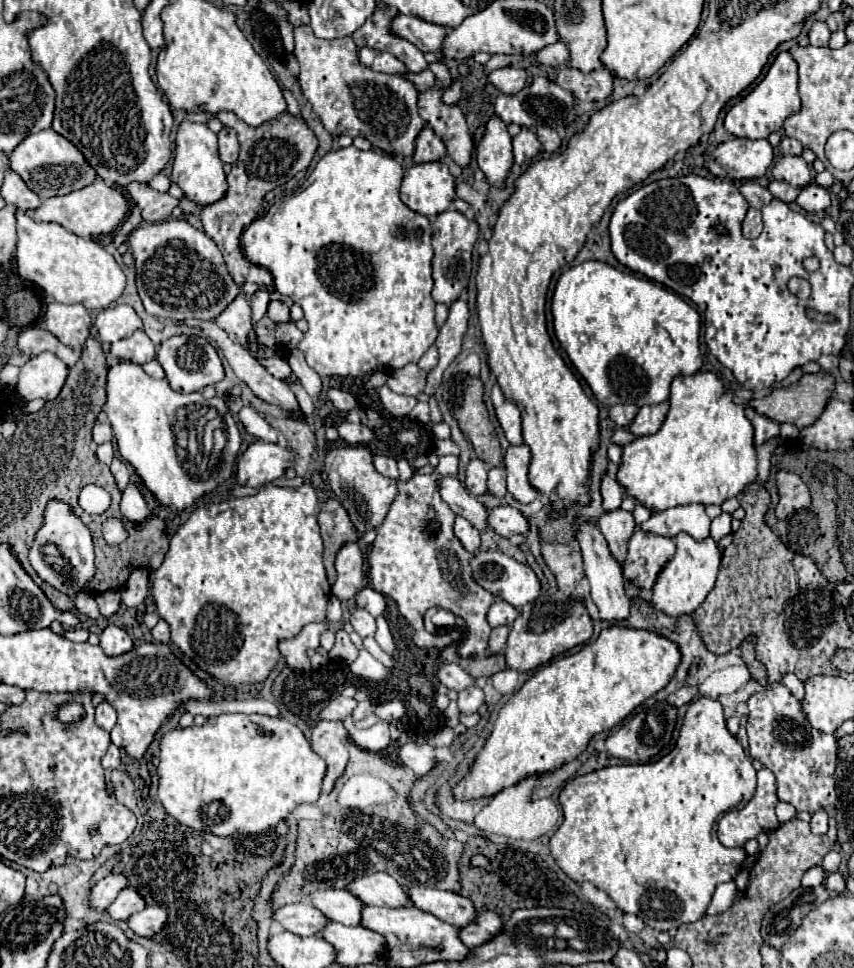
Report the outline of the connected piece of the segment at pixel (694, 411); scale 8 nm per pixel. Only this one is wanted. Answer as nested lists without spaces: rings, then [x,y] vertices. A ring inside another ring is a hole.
[[[698,371],[696,375],[674,379],[666,421],[658,433],[650,437],[636,437],[624,447],[616,481],[622,485],[626,497],[636,499],[654,513],[662,513],[678,505],[722,505],[726,499],[738,497],[744,487],[756,479],[756,463],[754,427],[748,421],[744,409],[732,403],[732,397],[724,393],[722,381],[714,373]]]

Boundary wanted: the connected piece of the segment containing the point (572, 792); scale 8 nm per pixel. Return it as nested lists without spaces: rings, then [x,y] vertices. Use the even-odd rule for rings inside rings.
[[[698,697],[686,711],[676,747],[658,763],[604,767],[564,785],[560,793],[564,821],[550,839],[550,851],[572,881],[578,885],[592,883],[624,913],[640,917],[658,933],[672,933],[684,923],[698,921],[706,913],[716,887],[740,873],[746,851],[724,847],[714,835],[714,823],[722,813],[744,807],[754,791],[756,769],[738,739],[728,733],[722,705],[716,699]]]

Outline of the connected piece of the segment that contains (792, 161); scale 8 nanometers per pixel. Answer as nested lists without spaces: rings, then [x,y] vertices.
[[[780,155],[774,163],[772,175],[776,181],[786,181],[794,187],[802,187],[812,181],[812,171],[802,155]]]

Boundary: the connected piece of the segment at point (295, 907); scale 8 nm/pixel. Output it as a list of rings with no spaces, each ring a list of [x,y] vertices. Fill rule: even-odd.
[[[300,901],[276,909],[272,913],[272,921],[280,923],[290,933],[308,937],[308,935],[316,935],[326,925],[328,919],[318,909],[314,909],[308,901]]]

